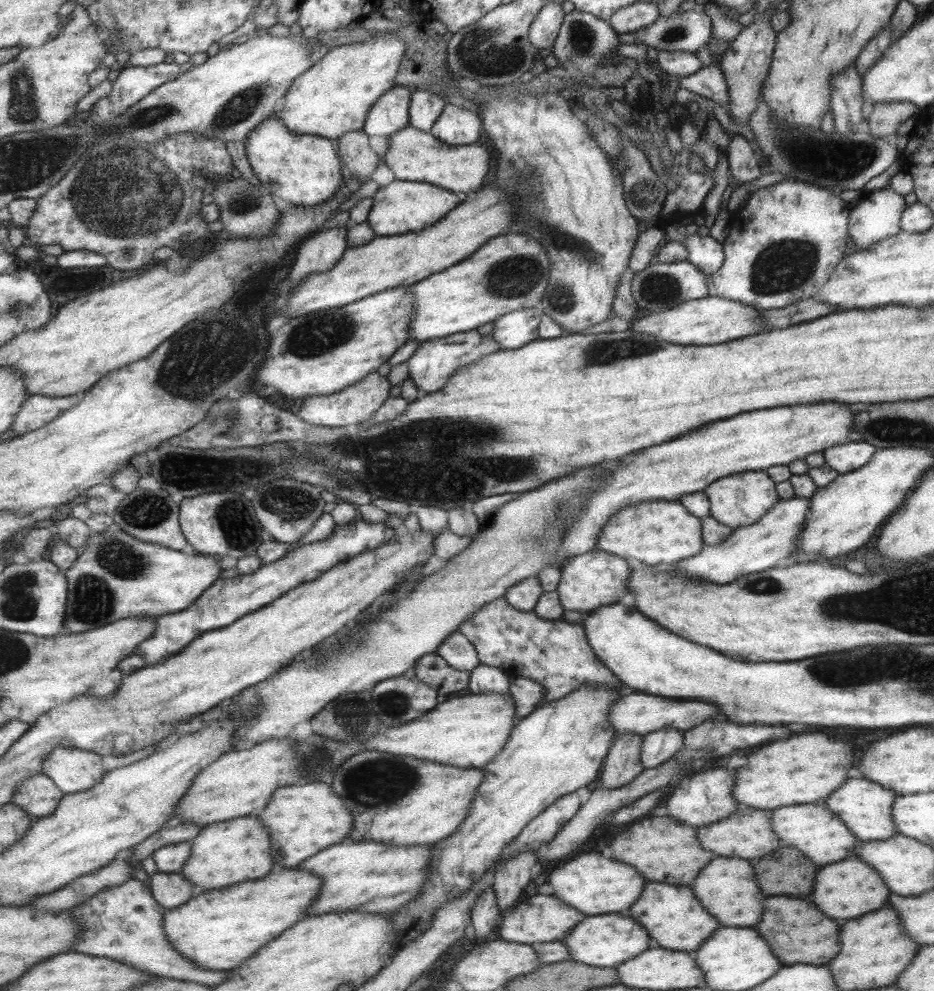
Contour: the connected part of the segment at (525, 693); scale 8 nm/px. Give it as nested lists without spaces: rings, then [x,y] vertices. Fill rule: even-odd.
[[[511,677],[510,694],[518,702],[519,723],[524,718],[528,718],[540,706],[540,703],[546,699],[548,688],[533,678]]]

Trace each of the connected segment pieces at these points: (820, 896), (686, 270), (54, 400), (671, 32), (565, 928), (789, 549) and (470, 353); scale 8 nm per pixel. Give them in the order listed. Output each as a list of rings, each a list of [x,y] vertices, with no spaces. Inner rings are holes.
[[[851,853],[846,859],[824,865],[819,870],[816,884],[814,884],[812,902],[828,918],[834,918],[840,922],[846,918],[858,918],[866,912],[882,908],[891,894],[890,890],[884,886],[882,878],[878,878],[878,872],[872,866],[864,864],[864,860],[858,858],[856,854]]]
[[[656,256],[644,270],[635,273],[631,284],[632,297],[634,297],[638,308],[642,312],[664,311],[664,309],[670,309],[670,307],[674,307],[674,305],[684,301],[708,297],[710,292],[708,275],[694,266],[694,264],[687,260],[664,263],[660,262]]]
[[[78,393],[78,399],[72,397],[52,397],[44,394],[35,394],[28,398],[26,405],[14,425],[18,435],[28,435],[29,432],[40,430],[64,412],[75,406],[76,400],[84,400],[85,396]]]
[[[700,9],[660,16],[654,25],[637,32],[619,34],[620,44],[644,43],[657,51],[690,51],[695,53],[712,41],[711,19]]]
[[[538,894],[534,895],[528,902],[520,903],[514,913],[504,916],[502,919],[500,933],[504,940],[521,942],[524,944],[536,944],[538,942],[556,942],[564,940],[570,930],[574,930],[586,914],[582,910],[572,908],[570,904],[564,904],[558,900],[558,896]]]
[[[795,497],[779,502],[755,524],[735,528],[725,541],[716,545],[704,544],[695,556],[680,561],[678,568],[690,580],[706,580],[714,584],[734,582],[738,576],[768,570],[783,558],[795,554],[798,537],[810,513],[811,500]]]
[[[478,330],[468,333],[458,333],[446,338],[436,338],[422,343],[418,354],[410,359],[412,366],[411,378],[423,394],[435,393],[450,383],[450,379],[460,369],[494,353],[497,353],[503,346],[492,335],[480,334]]]

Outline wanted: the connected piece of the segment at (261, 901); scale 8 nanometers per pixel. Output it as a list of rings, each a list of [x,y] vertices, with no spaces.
[[[284,867],[282,872],[270,873],[260,880],[200,891],[188,903],[169,909],[166,932],[174,946],[198,967],[232,971],[308,916],[312,903],[320,898],[324,883],[322,876],[308,870]]]

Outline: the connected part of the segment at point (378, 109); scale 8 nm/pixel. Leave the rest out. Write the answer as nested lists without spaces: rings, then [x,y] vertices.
[[[403,85],[394,87],[370,111],[365,131],[370,136],[391,138],[411,124],[414,89]]]

